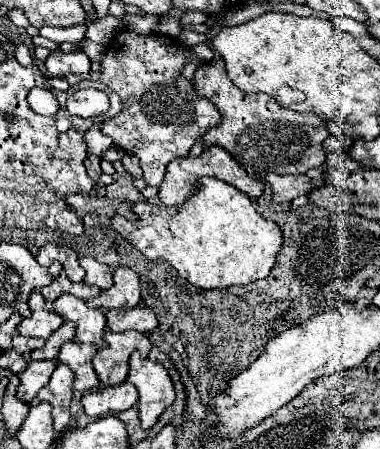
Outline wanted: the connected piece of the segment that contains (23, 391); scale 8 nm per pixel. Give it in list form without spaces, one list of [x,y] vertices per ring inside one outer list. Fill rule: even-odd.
[[[26,357],[28,367],[20,375],[20,387],[18,387],[18,399],[30,403],[38,391],[50,381],[50,375],[56,369],[56,361],[36,361],[32,357]]]

